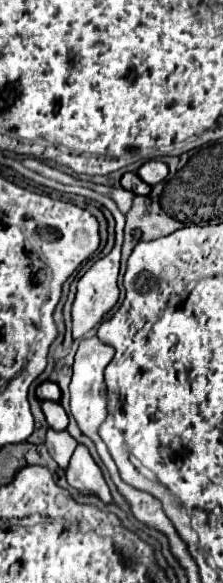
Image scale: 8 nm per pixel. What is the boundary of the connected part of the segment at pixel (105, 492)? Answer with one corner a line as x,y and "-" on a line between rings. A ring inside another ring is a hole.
79,444
71,456
71,462
65,470
67,482
69,486
81,490
81,492
93,492
97,494
103,502
111,502
111,494
109,494
109,486
99,470
99,466
95,464
95,460
91,458
87,446

